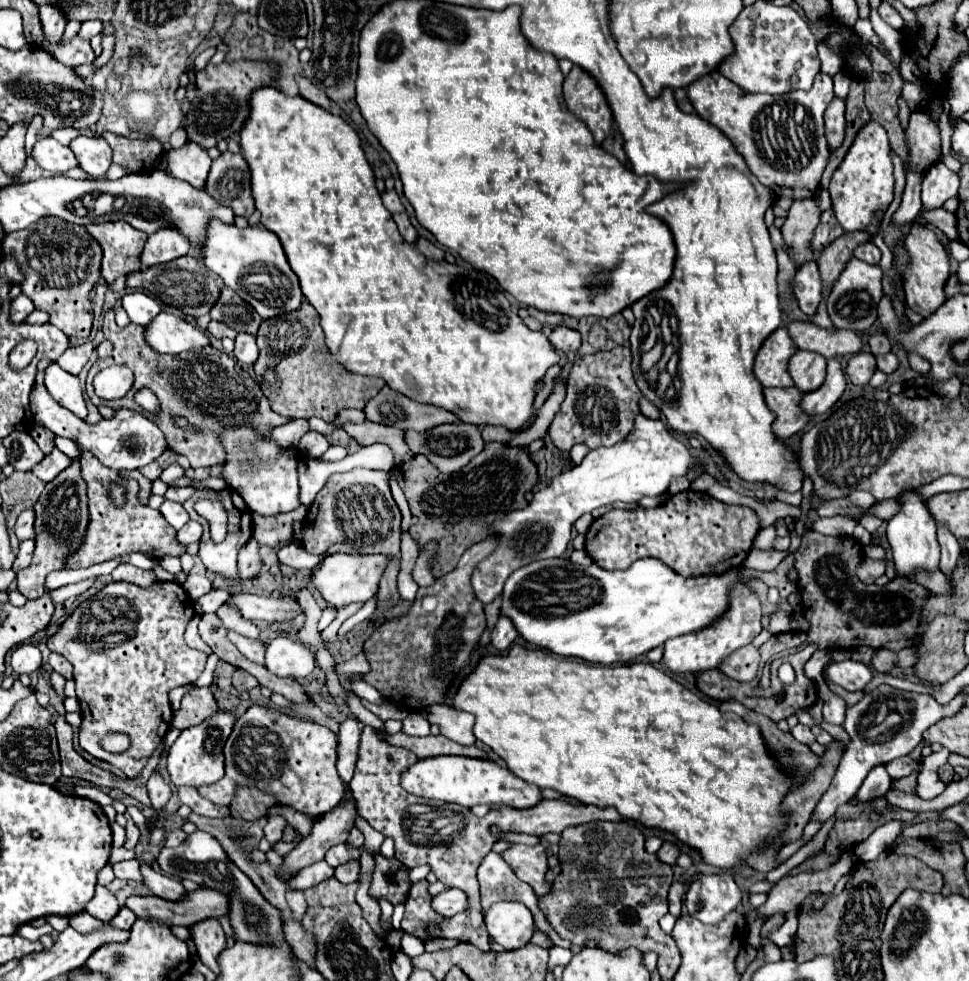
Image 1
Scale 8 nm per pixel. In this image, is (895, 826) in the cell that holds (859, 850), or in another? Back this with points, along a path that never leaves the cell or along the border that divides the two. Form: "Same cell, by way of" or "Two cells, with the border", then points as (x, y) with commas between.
Same cell, by way of (877, 839)

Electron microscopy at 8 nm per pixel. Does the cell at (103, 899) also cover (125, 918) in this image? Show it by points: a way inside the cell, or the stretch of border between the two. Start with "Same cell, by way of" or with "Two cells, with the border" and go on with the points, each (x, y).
Two cells, with the border (106, 924), (108, 921), (110, 921), (110, 919), (112, 919), (112, 917), (115, 917), (118, 914), (118, 911), (121, 908)

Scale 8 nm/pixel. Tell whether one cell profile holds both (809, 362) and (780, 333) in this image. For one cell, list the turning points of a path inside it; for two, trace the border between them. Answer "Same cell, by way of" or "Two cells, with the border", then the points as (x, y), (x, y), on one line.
Two cells, with the border (794, 386), (794, 380), (792, 379), (792, 377), (790, 377), (788, 371), (788, 361), (792, 358), (792, 355), (799, 350)

